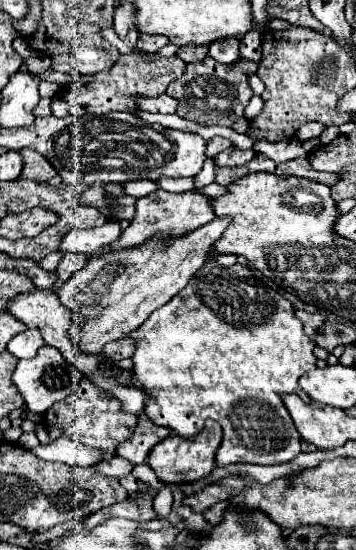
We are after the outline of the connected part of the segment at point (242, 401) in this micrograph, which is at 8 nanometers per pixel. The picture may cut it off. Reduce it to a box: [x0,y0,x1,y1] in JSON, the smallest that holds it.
[130,259,318,467]

